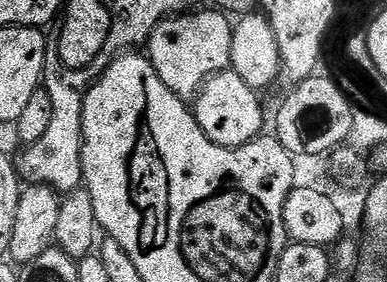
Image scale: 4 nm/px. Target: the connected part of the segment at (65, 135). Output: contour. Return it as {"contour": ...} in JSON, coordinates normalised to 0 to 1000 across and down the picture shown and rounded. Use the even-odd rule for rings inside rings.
{"contour":[[[147,135],[119,145],[119,259],[114,319],[134,344],[134,433],[124,472],[103,500],[75,511],[57,553],[44,553],[49,624],[78,649],[111,649],[152,684],[178,684],[214,660],[212,645],[212,418],[217,358],[233,323],[233,298],[248,277],[245,255],[181,259],[155,223],[155,160]]]}

